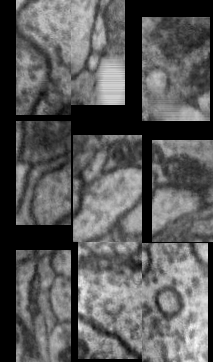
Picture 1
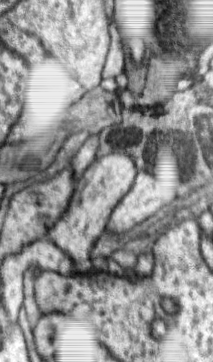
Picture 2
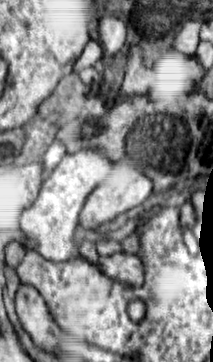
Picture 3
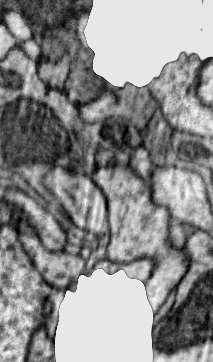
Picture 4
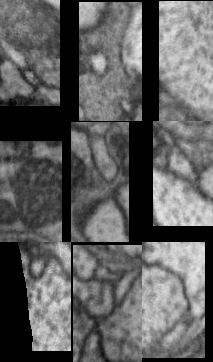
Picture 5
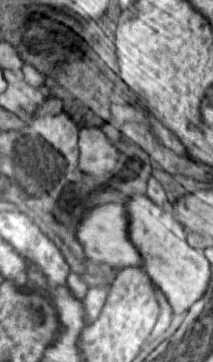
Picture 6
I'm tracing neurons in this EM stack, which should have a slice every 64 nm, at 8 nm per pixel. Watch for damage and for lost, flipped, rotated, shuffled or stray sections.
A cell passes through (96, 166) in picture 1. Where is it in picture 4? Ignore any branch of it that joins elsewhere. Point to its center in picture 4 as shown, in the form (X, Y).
(141, 160)

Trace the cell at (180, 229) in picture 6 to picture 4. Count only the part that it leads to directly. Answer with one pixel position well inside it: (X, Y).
(134, 231)

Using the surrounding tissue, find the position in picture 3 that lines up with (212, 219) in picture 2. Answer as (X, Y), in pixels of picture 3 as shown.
(194, 206)

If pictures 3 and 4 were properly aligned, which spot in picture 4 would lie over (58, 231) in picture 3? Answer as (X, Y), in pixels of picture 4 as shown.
(122, 231)

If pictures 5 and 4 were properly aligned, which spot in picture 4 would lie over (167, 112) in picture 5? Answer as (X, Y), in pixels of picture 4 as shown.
(144, 101)

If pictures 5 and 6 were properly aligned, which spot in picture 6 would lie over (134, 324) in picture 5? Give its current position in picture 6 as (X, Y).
(109, 332)

